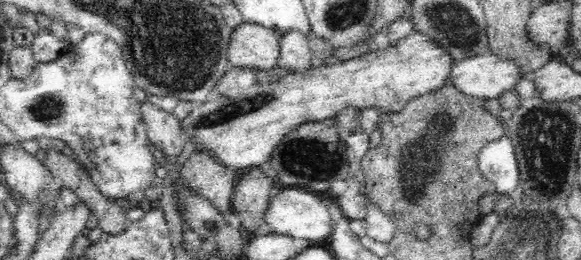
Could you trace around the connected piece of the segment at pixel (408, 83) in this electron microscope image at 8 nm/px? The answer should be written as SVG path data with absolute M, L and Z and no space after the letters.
M414 30L411 34L399 38L383 50L369 51L357 58L347 61L330 61L327 64L317 63L313 69L303 73L289 73L277 80L257 83L253 88L241 91L239 96L210 97L195 103L189 112L180 120L180 130L186 134L186 139L195 144L196 150L210 154L219 164L234 171L259 167L268 161L273 149L279 144L294 126L305 121L327 121L339 110L347 108L363 108L375 105L383 113L399 112L408 100L420 94L436 91L445 86L455 66L450 52L437 43L429 33Z

